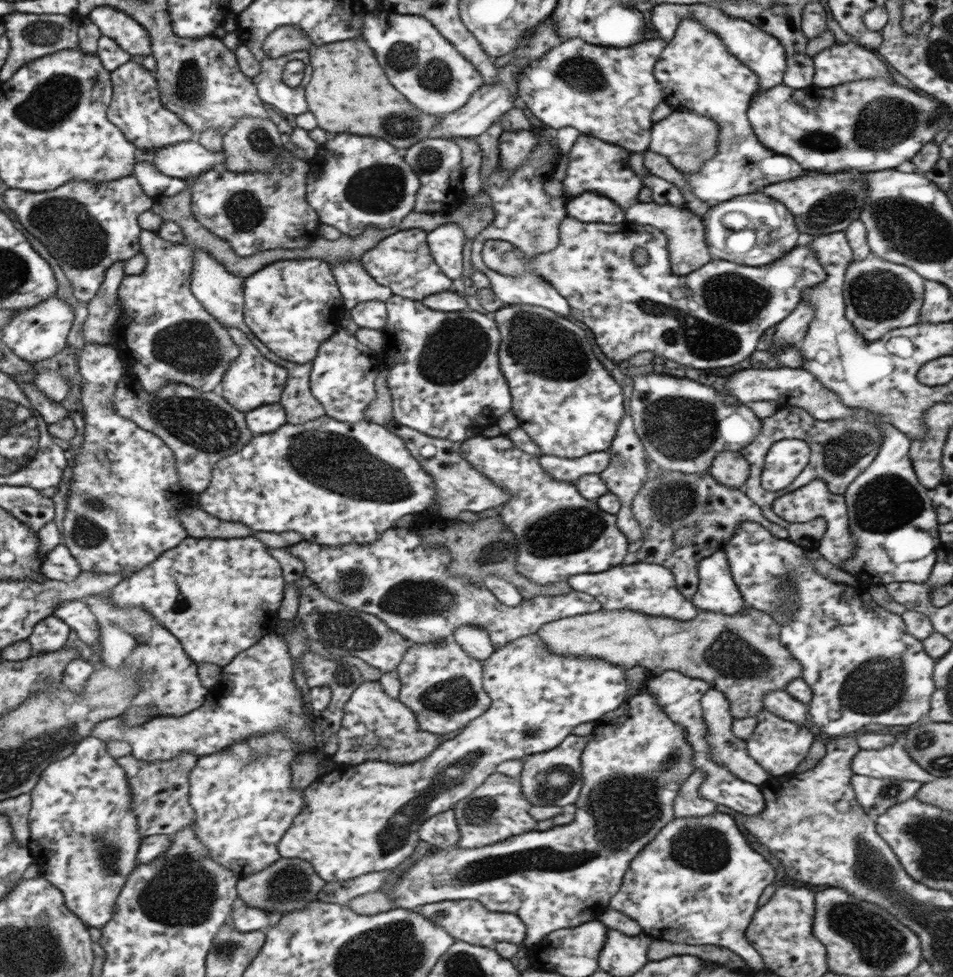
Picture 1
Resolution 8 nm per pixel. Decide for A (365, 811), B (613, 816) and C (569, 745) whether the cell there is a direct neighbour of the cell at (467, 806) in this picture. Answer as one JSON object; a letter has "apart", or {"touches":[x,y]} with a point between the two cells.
{"A":{"touches":[472,790]},"B":{"touches":[493,843]},"C":{"touches":[521,793]}}

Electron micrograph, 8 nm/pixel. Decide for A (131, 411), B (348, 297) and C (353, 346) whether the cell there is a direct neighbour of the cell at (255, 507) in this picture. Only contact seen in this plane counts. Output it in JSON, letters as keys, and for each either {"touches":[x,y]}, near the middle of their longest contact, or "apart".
{"A":{"touches":[216,461]},"B":"apart","C":{"touches":[345,421]}}

